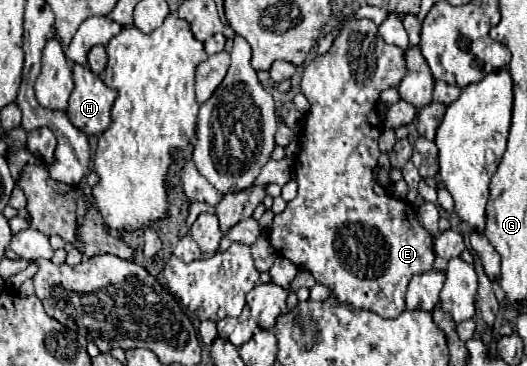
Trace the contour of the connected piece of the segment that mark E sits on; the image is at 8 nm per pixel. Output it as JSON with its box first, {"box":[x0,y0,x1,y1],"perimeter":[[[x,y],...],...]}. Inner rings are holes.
{"box":[269,17,435,319],"perimeter":[[[345,17],[341,21],[341,29],[339,29],[339,35],[335,37],[331,49],[325,53],[325,55],[319,55],[315,57],[303,71],[303,77],[301,77],[301,93],[307,97],[307,101],[311,103],[311,109],[309,113],[305,115],[305,125],[303,125],[303,147],[301,147],[301,155],[295,157],[295,177],[297,177],[297,185],[299,185],[299,191],[297,191],[297,197],[293,201],[287,203],[285,211],[275,215],[273,219],[273,225],[269,229],[269,243],[273,245],[273,249],[289,259],[291,263],[295,263],[299,269],[307,269],[309,273],[313,273],[313,277],[317,279],[317,283],[323,283],[327,287],[331,287],[333,291],[333,297],[341,303],[349,303],[357,309],[367,309],[367,311],[373,311],[385,319],[395,319],[399,317],[403,311],[405,311],[405,293],[407,293],[407,285],[411,281],[413,275],[419,275],[419,273],[429,273],[433,269],[433,263],[435,263],[435,253],[433,253],[433,241],[435,237],[419,223],[417,215],[415,215],[415,209],[405,203],[405,201],[399,201],[399,199],[393,199],[391,195],[375,195],[373,193],[373,169],[377,167],[377,157],[379,157],[379,147],[377,147],[377,137],[381,135],[381,119],[377,117],[377,101],[379,101],[379,95],[381,91],[389,89],[389,87],[397,87],[399,81],[405,77],[405,59],[403,59],[403,49],[397,47],[397,45],[389,45],[383,41],[383,37],[379,35],[377,31],[377,25],[371,21],[371,19],[355,19],[355,17]]]}

